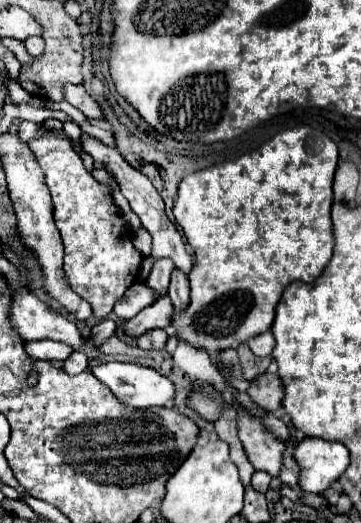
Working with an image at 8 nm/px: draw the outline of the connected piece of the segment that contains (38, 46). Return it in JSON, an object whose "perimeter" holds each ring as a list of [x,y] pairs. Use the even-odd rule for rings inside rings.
{"perimeter":[[[36,36],[34,38],[26,38],[24,46],[28,48],[30,56],[40,56],[44,52],[44,38],[40,38],[40,36],[38,38]]]}

